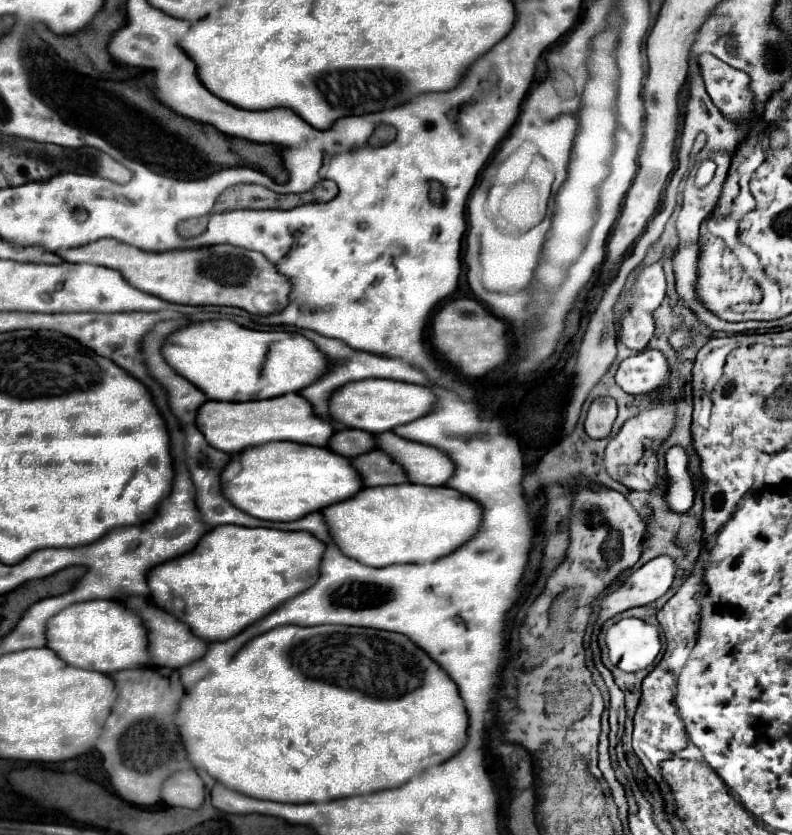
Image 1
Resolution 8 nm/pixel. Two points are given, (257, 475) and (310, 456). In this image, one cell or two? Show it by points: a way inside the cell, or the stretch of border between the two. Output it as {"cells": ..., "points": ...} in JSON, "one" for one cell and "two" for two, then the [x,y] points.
{"cells":"one","points":[[283,466]]}

